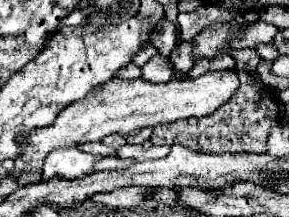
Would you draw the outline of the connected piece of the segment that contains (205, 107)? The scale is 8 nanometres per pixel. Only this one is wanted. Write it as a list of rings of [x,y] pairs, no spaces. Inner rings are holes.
[[[214,71],[198,79],[150,83],[144,79],[120,81],[112,79],[90,91],[84,99],[68,105],[60,111],[56,121],[44,129],[34,129],[28,141],[22,145],[24,155],[16,159],[16,169],[42,169],[46,155],[60,147],[76,147],[80,143],[102,141],[110,133],[134,135],[144,127],[156,127],[160,123],[172,123],[190,117],[206,117],[214,113],[216,107],[224,105],[232,93],[238,89],[238,77],[234,71]]]

